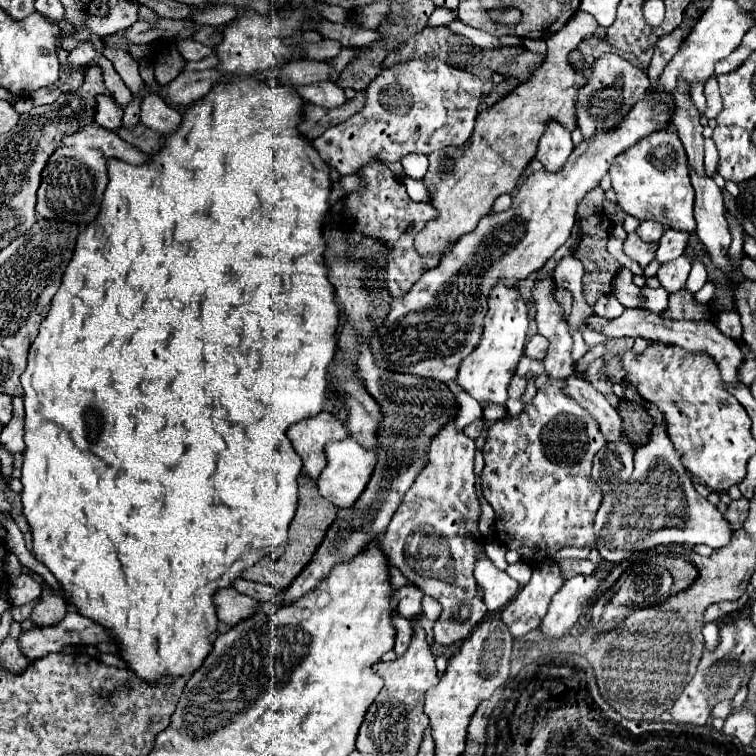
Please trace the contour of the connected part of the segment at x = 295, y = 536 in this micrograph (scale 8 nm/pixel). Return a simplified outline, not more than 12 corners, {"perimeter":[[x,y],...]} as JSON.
{"perimeter":[[299,476],[287,552],[243,572],[277,594],[303,572],[337,516],[317,484]]}

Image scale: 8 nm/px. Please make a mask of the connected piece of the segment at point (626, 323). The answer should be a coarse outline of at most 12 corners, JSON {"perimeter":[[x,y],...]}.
{"perimeter":[[625,310],[587,326],[607,338],[647,338],[711,356],[729,384],[743,352],[713,322]]}

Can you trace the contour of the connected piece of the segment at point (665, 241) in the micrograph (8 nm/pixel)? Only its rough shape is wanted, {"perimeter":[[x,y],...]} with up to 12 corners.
{"perimeter":[[667,230],[657,242],[657,262],[685,252],[689,234]]}

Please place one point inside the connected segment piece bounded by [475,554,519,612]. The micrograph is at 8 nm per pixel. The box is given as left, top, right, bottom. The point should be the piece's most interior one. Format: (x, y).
(499, 588)

